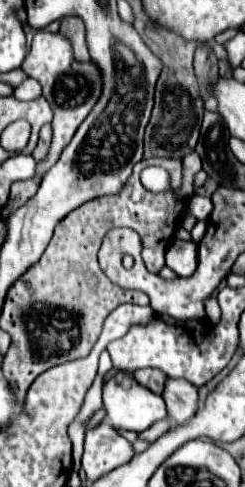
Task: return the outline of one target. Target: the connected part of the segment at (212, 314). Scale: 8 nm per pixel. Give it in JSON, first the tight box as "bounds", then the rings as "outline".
{"bounds":[204,296,220,322],"outline":[[[210,296],[206,302],[204,302],[204,310],[206,310],[206,318],[210,322],[218,322],[220,318],[220,308],[218,308],[218,302],[214,296]]]}

